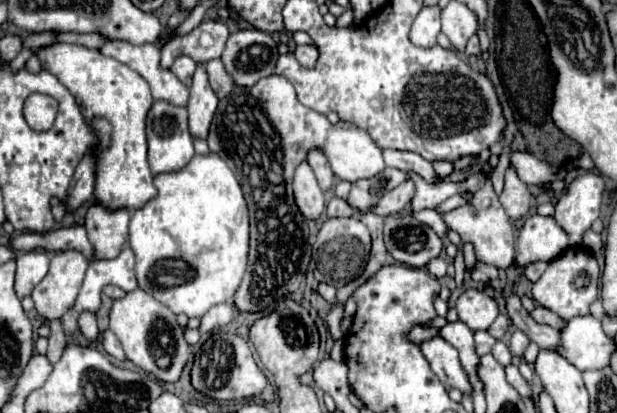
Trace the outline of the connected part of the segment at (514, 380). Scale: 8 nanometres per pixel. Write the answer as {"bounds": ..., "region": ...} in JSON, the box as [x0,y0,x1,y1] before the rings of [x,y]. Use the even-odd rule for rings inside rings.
{"bounds":[506,365,532,397],"region":[[[508,365],[508,367],[506,367],[506,379],[508,379],[508,383],[510,383],[522,397],[530,397],[530,395],[532,395],[532,389],[530,389],[528,383],[524,381],[524,377],[520,375],[518,367]]]}

